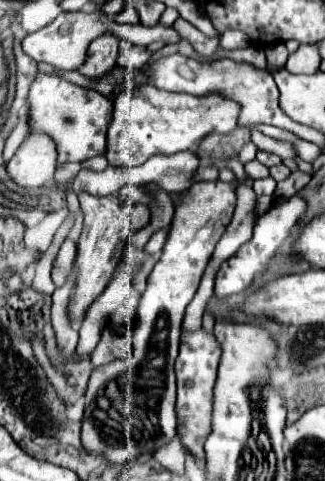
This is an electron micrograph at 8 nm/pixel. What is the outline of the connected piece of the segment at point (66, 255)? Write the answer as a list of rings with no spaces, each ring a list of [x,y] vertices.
[[[69,237],[66,238],[59,249],[51,271],[51,277],[56,287],[60,287],[68,276],[76,254],[77,246],[75,240]]]

